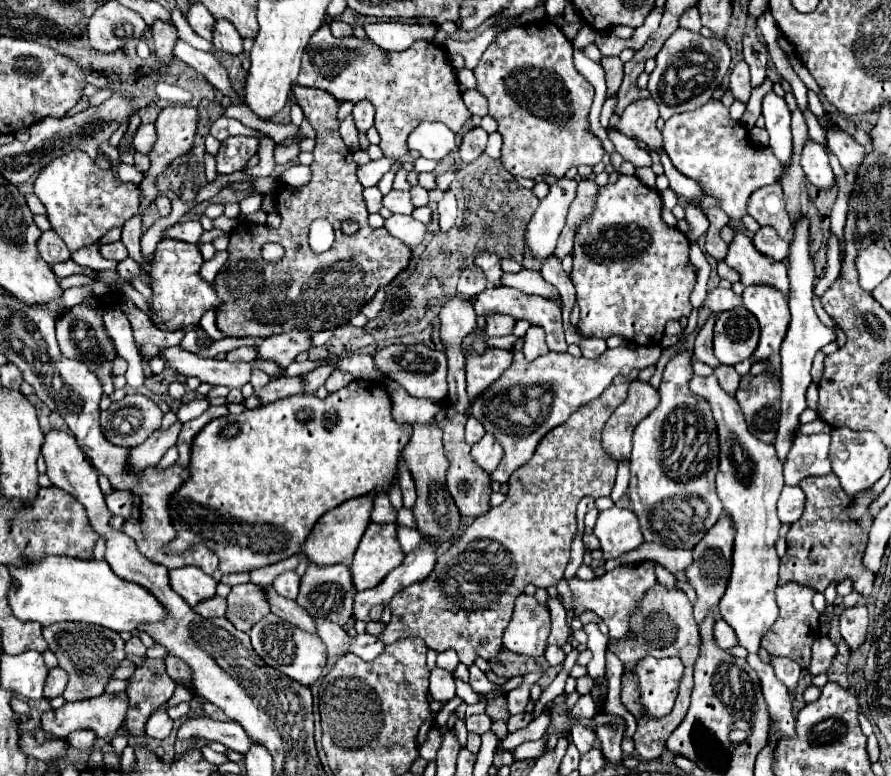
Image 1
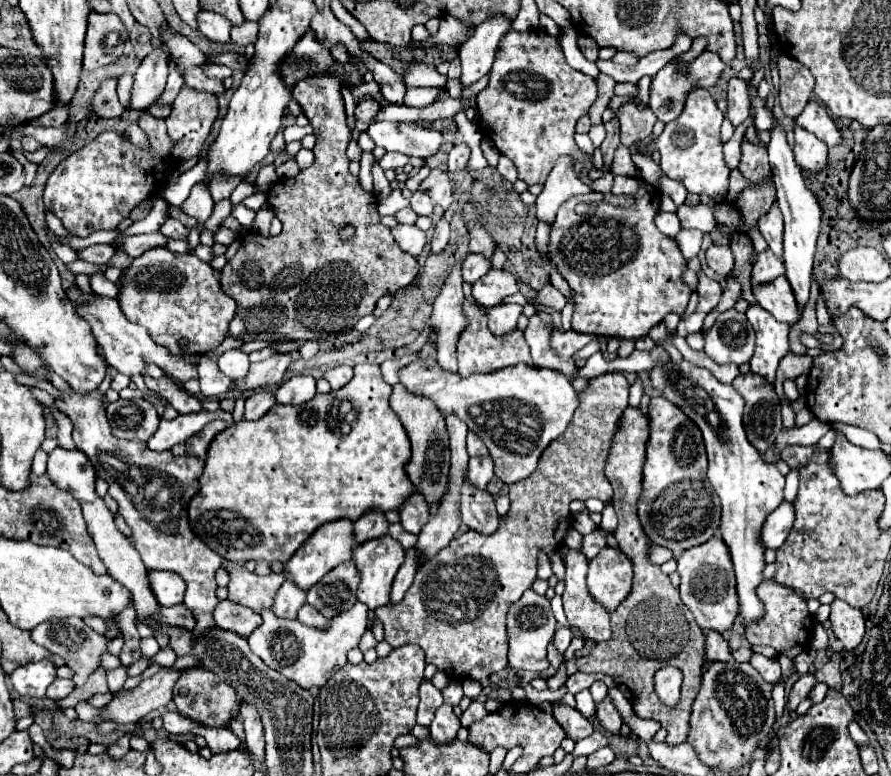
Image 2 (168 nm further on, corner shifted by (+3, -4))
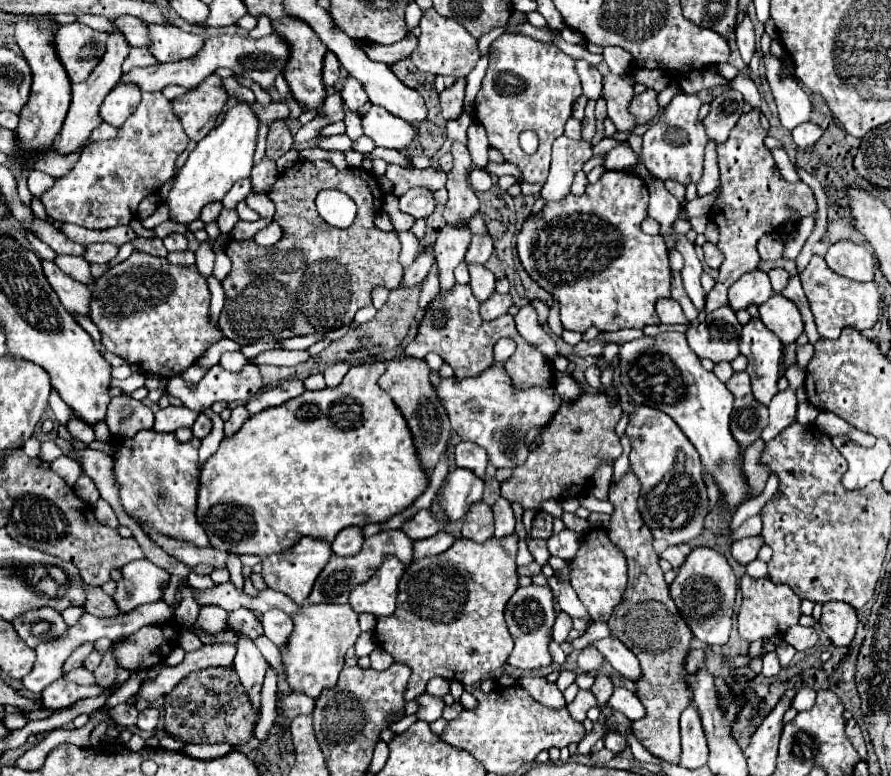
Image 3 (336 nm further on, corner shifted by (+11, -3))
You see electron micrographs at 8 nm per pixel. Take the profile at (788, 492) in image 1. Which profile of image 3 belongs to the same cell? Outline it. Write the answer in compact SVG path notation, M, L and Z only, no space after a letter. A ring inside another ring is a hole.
M749 536L749 538L741 538L731 546L731 554L737 562L741 564L749 564L751 560L757 558L759 548L765 544L763 536Z

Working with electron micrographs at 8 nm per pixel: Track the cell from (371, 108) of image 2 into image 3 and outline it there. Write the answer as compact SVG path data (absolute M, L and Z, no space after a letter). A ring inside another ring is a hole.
M351 76L345 80L341 96L343 96L343 100L345 100L347 108L349 108L351 112L355 112L355 114L357 114L357 112L359 112L359 108L367 102L367 94L365 94L365 90L363 90L363 88L361 88L361 84L359 84L357 80L353 80Z

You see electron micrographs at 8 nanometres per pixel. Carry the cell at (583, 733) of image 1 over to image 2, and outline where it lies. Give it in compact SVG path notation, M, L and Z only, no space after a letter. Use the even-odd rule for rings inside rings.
M553 703L553 715L557 717L559 725L569 733L569 739L573 739L573 741L581 741L595 731L593 725L577 709L573 709L569 705Z

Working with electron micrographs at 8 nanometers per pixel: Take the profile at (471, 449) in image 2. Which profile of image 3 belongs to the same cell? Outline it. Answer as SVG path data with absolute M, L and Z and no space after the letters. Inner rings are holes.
M459 442L455 446L455 460L457 460L457 466L473 470L479 478L485 476L487 452L481 446L477 446L473 442Z

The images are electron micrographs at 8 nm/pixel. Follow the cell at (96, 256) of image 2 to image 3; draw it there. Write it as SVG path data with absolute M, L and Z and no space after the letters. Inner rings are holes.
M35 218L35 222L27 230L33 232L39 240L45 240L45 244L49 244L57 254L69 254L69 256L83 256L85 254L83 244L67 240L65 234L61 234L61 230L57 230L53 224L41 222L39 218Z

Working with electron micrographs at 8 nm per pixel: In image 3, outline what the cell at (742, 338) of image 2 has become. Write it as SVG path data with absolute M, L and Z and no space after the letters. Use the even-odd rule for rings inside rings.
M725 306L707 314L705 322L691 324L687 330L687 342L699 358L709 358L713 362L735 360L739 356L741 324L735 312Z

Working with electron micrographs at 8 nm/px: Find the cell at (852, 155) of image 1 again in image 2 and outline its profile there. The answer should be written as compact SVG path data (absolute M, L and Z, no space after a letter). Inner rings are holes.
M809 101L803 109L801 115L797 115L795 125L805 127L809 133L813 133L815 137L819 137L821 141L825 141L829 147L835 147L841 141L841 135L833 123L833 119L829 117L827 109L815 101Z

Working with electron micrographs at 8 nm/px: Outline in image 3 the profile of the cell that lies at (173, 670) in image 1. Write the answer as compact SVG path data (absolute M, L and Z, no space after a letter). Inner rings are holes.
M223 666L185 676L185 680L165 696L163 726L169 734L187 744L227 742L231 746L245 744L255 728L253 710L249 708L249 700L245 700L245 690L241 690L237 674Z

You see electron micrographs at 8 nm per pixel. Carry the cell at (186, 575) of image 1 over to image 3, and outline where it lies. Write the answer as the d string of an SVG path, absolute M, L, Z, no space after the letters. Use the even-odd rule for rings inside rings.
M133 560L123 568L123 580L117 582L113 600L123 612L129 612L147 602L157 602L161 600L169 578L169 572L155 566L153 562Z

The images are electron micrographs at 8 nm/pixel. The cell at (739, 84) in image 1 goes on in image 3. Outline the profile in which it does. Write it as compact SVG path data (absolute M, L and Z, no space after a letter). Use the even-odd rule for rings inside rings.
M725 90L711 102L711 112L705 118L707 136L715 142L725 142L731 128L743 114L743 96L735 90Z

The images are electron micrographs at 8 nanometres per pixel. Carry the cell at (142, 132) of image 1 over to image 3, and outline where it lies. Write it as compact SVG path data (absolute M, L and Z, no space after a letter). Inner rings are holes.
M103 122L101 126L97 126L93 132L91 132L91 136L89 136L89 140L109 140L109 138L115 138L119 134L119 128L113 128L111 124L107 124L107 122Z

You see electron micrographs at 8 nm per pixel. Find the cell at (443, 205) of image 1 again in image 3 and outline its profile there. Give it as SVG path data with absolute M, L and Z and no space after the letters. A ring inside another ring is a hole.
M429 244L425 250L421 250L419 258L405 270L405 276L403 276L405 286L419 284L427 276L429 268L433 266L433 262L435 262L435 248L433 248L433 244Z

